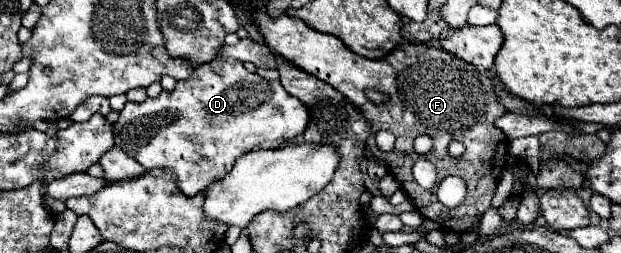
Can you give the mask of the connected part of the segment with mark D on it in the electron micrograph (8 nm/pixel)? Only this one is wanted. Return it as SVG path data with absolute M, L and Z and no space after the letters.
M217 57L211 63L195 67L189 79L177 81L177 87L169 93L163 91L155 99L145 99L143 103L127 103L113 125L115 145L127 155L137 159L145 169L169 167L177 175L177 187L185 195L197 195L205 191L211 183L223 179L235 161L249 151L277 149L285 141L301 135L309 125L309 107L299 99L291 97L279 81L269 81L257 73L249 73L241 61L229 57Z

